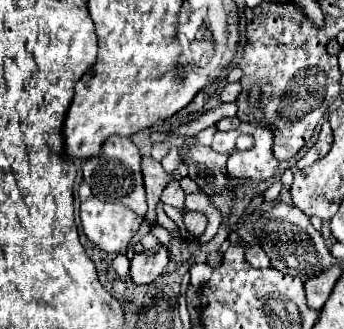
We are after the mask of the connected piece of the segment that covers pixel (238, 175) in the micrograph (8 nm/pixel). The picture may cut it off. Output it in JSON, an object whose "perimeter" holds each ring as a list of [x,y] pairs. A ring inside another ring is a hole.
{"perimeter":[[[261,120],[261,122],[241,122],[239,128],[233,130],[233,132],[217,132],[215,134],[211,148],[221,152],[221,154],[227,154],[227,178],[229,178],[229,182],[227,182],[227,186],[225,186],[225,190],[221,194],[213,194],[213,196],[209,196],[209,200],[221,212],[223,222],[227,222],[229,216],[233,214],[233,204],[231,204],[233,202],[233,192],[241,184],[245,184],[245,182],[265,182],[265,180],[271,180],[277,174],[279,160],[273,156],[273,150],[271,150],[271,146],[273,146],[273,130],[275,128],[269,122]],[[241,134],[249,134],[249,136],[255,138],[255,146],[251,150],[239,152],[235,148],[235,140]]]}

